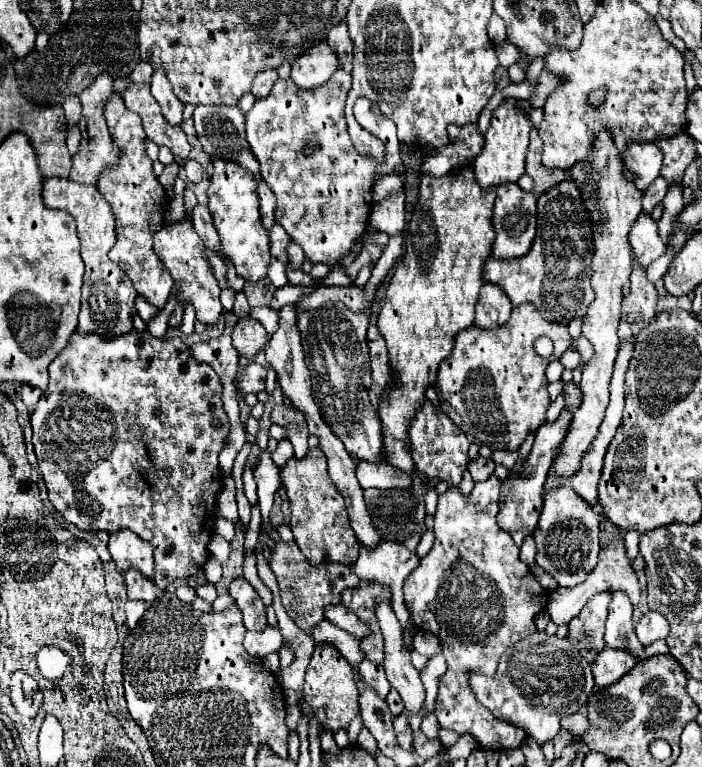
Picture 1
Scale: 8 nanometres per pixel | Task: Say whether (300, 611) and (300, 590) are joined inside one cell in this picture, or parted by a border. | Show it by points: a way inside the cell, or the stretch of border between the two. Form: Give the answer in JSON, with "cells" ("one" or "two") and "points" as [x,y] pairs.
{"cells":"one","points":[[298,601]]}

